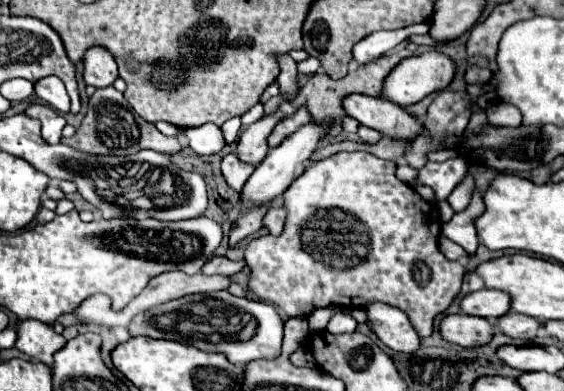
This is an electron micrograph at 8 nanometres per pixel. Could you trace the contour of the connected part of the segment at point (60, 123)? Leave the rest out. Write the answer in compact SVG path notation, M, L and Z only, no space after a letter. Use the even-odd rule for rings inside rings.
M29 105L25 111L23 111L27 117L33 117L33 119L39 119L41 121L41 133L45 135L47 143L59 143L61 139L61 129L65 127L65 119L55 113L51 107L47 105Z

